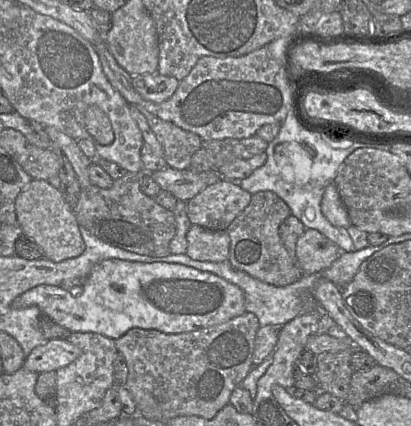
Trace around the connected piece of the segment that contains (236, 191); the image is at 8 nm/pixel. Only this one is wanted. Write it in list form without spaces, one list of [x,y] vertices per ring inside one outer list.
[[[222,178],[187,201],[187,215],[191,224],[226,230],[247,207],[251,197],[238,183]]]

